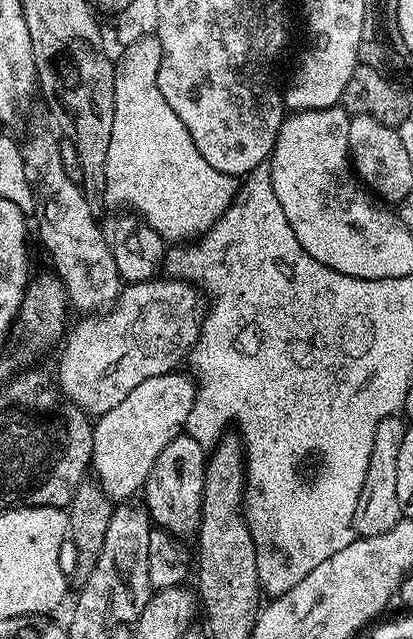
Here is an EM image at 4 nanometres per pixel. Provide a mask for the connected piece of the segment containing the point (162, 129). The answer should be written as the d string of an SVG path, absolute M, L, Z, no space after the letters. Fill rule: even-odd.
M152 36L142 38L133 43L132 46L126 47L122 51L123 63L120 61L117 66L115 76L115 107L113 108L113 136L109 136L109 156L105 156L105 180L107 181L106 201L111 202L115 206L128 206L128 211L134 212L143 221L148 222L155 231L162 236L164 243L179 244L175 242L186 243L188 240L198 239L211 229L212 224L221 217L221 215L231 207L231 202L235 199L237 182L232 175L225 172L217 172L217 168L213 168L213 164L209 164L209 160L205 160L205 156L201 156L201 152L197 152L197 144L193 144L193 136L189 136L189 132L185 128L185 124L181 124L181 120L177 120L177 112L173 112L173 108L169 108L169 100L165 100L165 96L161 96L161 88L157 88L157 72L161 68L161 44L158 37Z

